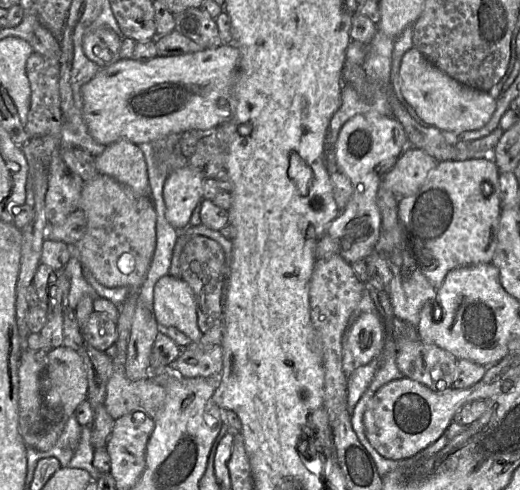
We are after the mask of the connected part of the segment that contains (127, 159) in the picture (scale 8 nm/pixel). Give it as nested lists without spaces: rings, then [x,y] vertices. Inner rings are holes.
[[[119,140],[108,145],[94,161],[99,174],[116,179],[139,196],[151,198],[147,164],[138,145]]]

